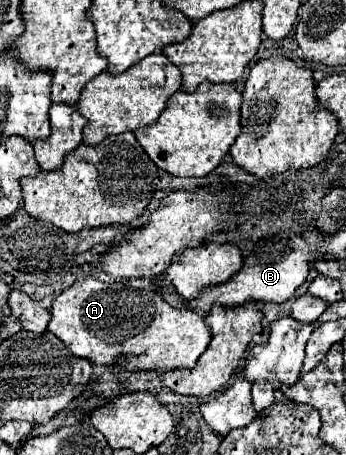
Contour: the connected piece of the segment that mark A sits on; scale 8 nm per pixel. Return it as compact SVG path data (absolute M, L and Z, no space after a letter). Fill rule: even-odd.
M83 277L81 281L75 281L53 301L51 321L47 329L55 337L59 337L75 357L83 357L95 365L107 367L111 367L113 363L121 363L125 371L167 373L179 367L193 367L211 341L211 333L209 327L203 323L203 315L187 307L171 307L157 295L153 285L147 283L147 287L135 289L125 283L103 283L95 277Z

